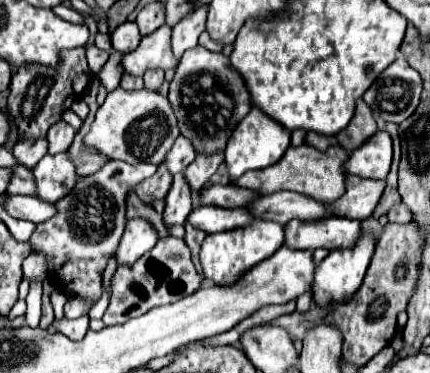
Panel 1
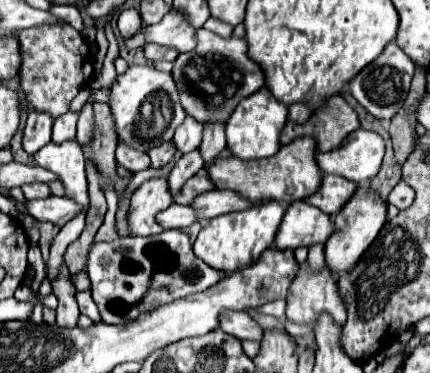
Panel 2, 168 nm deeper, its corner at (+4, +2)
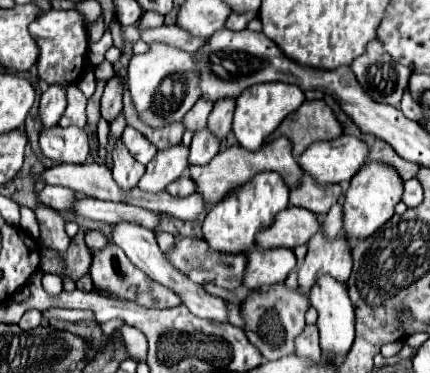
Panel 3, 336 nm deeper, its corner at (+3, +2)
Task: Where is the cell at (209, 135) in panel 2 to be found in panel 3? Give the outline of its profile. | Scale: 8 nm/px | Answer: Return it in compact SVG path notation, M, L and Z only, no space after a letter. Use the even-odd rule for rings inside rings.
M223 98L221 102L215 102L215 108L207 122L207 126L215 136L219 138L227 136L233 122L233 110L235 110L235 98Z

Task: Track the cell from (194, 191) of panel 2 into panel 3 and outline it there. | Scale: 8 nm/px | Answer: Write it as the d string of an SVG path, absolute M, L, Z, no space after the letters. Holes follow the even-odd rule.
M181 176L177 178L177 182L171 182L167 188L165 188L171 196L177 196L177 198L185 198L185 196L191 196L195 192L195 184L189 176Z

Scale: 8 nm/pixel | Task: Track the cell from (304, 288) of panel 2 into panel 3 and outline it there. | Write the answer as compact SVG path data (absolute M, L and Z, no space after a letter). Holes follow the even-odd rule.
M317 214L319 220L319 232L307 242L307 256L305 262L299 266L299 288L303 294L309 294L311 286L321 274L331 274L337 280L345 282L351 274L353 258L351 258L351 246L343 234L339 234L333 240L327 240L323 234L323 220L325 214Z

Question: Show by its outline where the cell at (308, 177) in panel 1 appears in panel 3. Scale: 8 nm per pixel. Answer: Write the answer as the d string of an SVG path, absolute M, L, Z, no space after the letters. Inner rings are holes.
M285 136L275 138L273 142L265 144L261 150L255 150L255 152L245 150L243 146L231 146L227 150L219 152L205 166L189 166L189 178L193 178L193 182L197 186L197 194L201 194L201 198L205 198L205 202L209 202L209 206L215 206L217 202L221 202L221 198L229 190L241 186L243 182L249 182L255 174L265 172L265 170L279 172L285 178L285 182L287 182L289 188L293 188L293 186L299 184L299 178L303 176L303 170L297 164L297 160L293 158L293 154L291 154L291 142Z

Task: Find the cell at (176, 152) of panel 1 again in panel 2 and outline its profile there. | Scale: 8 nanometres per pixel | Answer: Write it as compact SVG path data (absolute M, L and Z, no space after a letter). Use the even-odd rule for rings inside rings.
M186 118L184 120L184 124L182 126L178 126L178 130L176 130L176 134L174 134L174 138L172 138L172 142L174 142L174 146L176 146L176 150L178 152L182 152L182 154L188 154L188 152L192 152L192 150L196 150L198 146L200 146L200 138L202 138L202 124L200 122L196 122L194 118Z

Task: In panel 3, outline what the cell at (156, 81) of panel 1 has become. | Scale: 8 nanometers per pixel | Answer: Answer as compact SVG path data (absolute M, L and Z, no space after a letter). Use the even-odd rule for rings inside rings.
M163 24L157 28L145 28L145 30L141 30L141 40L147 44L161 40L161 42L173 44L177 48L183 48L191 54L195 54L201 46L205 46L205 38L193 38L193 34L185 34L185 30L181 30L181 26L177 26L177 24Z

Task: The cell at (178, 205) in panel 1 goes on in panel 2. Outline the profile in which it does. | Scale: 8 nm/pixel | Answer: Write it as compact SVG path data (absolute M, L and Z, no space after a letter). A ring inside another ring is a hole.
M198 150L184 154L184 156L174 164L174 168L170 170L170 174L168 174L168 178L166 178L166 180L168 180L170 196L174 198L174 194L180 194L180 188L184 186L184 182L186 182L188 178L192 178L200 168L204 168L204 160L200 158Z

